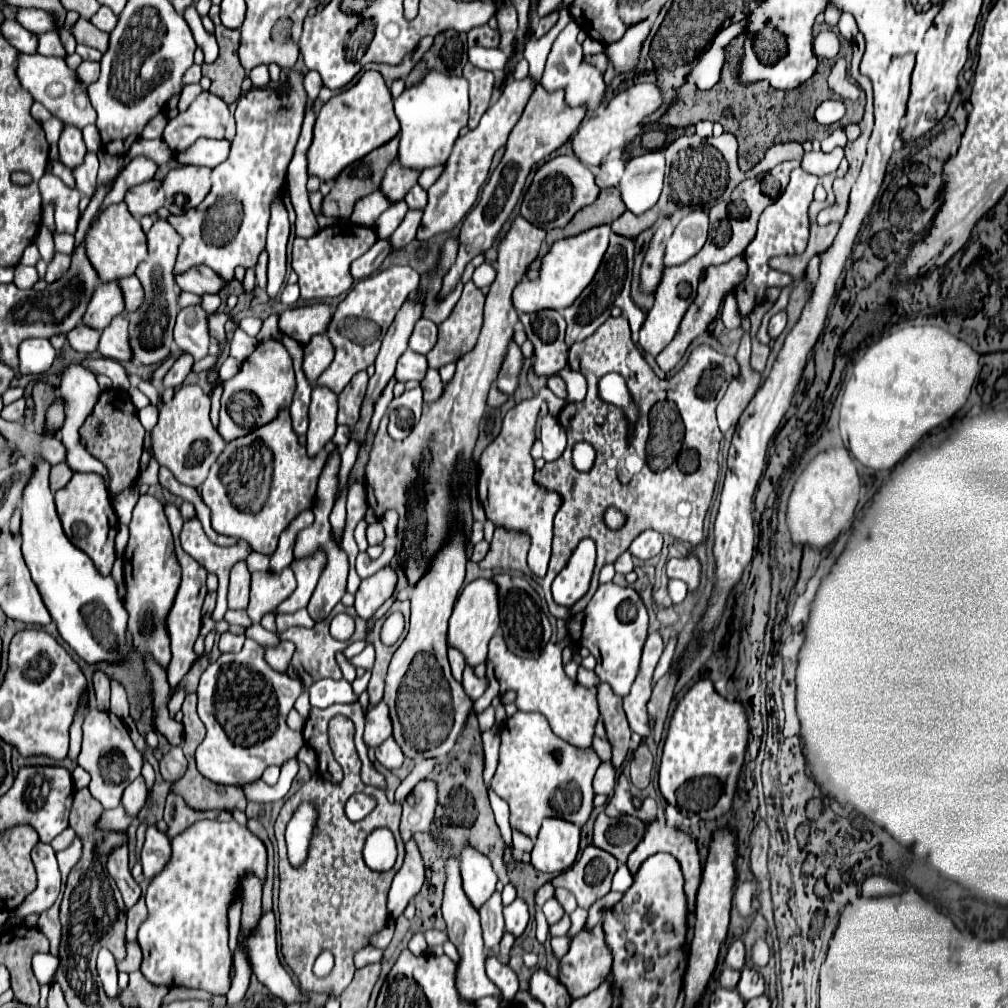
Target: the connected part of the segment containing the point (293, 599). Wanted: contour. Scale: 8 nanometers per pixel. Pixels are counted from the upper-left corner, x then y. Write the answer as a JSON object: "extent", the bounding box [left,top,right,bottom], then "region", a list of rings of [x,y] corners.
{"extent":[277,548,327,612],"region":[[[319,548],[313,556],[305,556],[301,560],[291,562],[291,570],[297,578],[295,592],[279,604],[277,612],[297,612],[309,604],[309,598],[319,582],[319,576],[327,564],[327,554]]]}

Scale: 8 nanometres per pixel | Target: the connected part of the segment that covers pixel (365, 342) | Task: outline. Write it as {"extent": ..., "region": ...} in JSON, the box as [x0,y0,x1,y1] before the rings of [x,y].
{"extent":[317,266,419,394],"region":[[[389,266],[387,270],[375,272],[369,278],[359,280],[347,294],[347,298],[337,304],[331,322],[323,332],[329,338],[329,342],[333,342],[335,358],[329,364],[329,368],[319,376],[317,384],[331,388],[335,394],[341,394],[341,390],[359,370],[371,366],[375,362],[385,330],[391,326],[397,310],[417,290],[417,286],[419,274],[409,266]]]}

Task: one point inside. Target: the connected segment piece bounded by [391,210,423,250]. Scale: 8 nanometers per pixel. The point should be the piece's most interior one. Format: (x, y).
(405, 233)

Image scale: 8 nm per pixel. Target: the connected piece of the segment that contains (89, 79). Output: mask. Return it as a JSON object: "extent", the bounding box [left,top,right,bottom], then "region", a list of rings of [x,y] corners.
{"extent":[75,62,99,86],"region":[[[81,62],[75,72],[77,72],[79,82],[89,86],[99,78],[99,62]]]}

